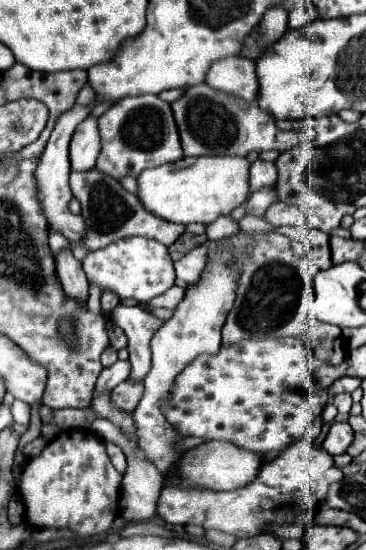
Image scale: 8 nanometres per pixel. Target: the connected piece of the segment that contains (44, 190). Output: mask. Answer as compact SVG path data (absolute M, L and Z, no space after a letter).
M75 105L73 109L69 109L67 113L63 113L51 133L51 139L47 141L47 147L41 155L41 161L35 169L35 181L37 181L37 197L39 197L39 203L41 203L41 211L47 219L47 227L53 229L53 231L59 231L61 235L65 235L71 243L77 243L81 237L83 237L83 217L81 215L73 215L69 211L69 201L73 199L71 195L71 189L69 189L69 173L71 173L71 167L69 167L69 141L71 141L71 135L75 131L75 127L89 115L93 105L89 107L79 107Z

